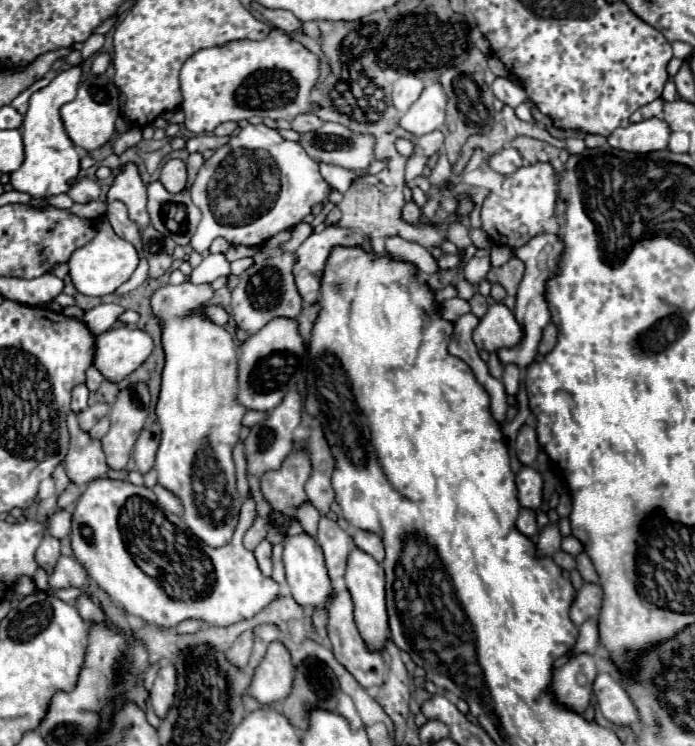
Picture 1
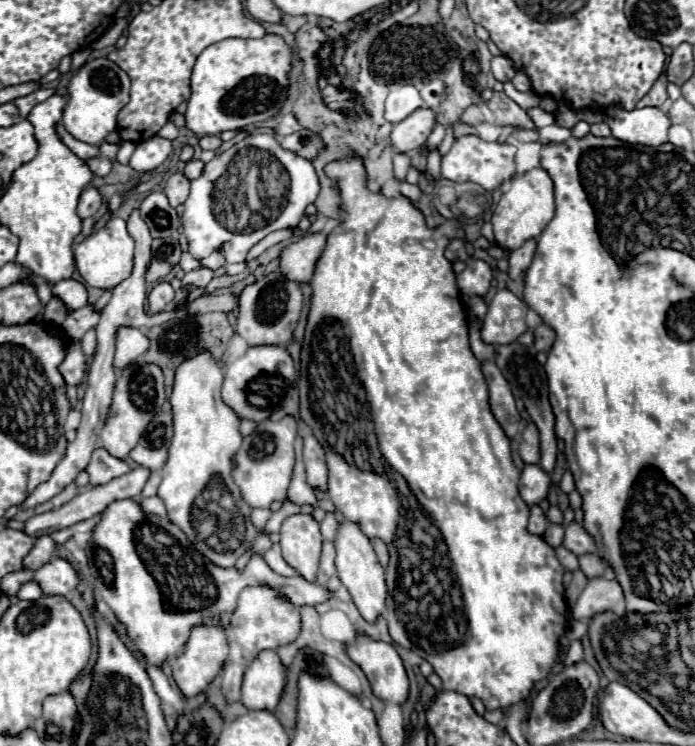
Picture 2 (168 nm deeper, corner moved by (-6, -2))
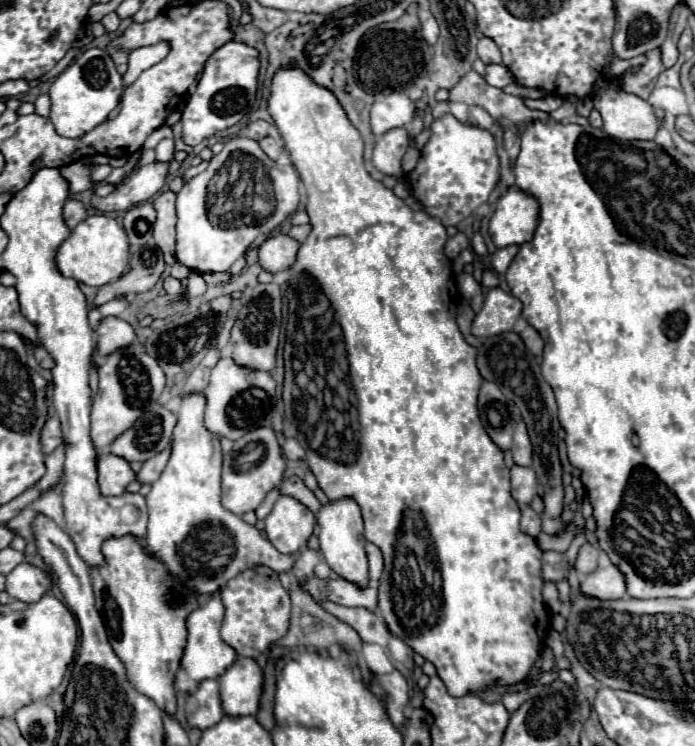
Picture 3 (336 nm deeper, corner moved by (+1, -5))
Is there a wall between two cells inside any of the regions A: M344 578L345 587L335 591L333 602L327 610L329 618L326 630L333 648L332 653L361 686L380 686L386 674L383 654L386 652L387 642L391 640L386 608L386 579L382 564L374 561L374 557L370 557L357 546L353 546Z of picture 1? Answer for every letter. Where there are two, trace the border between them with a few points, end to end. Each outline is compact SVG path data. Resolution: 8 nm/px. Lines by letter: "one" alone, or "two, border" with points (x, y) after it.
A: two, border (345, 587), (352, 599), (353, 619), (364, 646), (368, 650), (377, 651), (382, 655)

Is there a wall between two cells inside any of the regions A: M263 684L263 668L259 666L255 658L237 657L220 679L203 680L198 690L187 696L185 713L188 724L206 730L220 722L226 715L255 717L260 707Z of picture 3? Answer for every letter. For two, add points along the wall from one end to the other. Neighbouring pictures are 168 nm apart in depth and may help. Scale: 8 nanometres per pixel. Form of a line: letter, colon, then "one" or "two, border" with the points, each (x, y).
A: two, border (219, 679), (221, 705), (223, 711), (227, 714)

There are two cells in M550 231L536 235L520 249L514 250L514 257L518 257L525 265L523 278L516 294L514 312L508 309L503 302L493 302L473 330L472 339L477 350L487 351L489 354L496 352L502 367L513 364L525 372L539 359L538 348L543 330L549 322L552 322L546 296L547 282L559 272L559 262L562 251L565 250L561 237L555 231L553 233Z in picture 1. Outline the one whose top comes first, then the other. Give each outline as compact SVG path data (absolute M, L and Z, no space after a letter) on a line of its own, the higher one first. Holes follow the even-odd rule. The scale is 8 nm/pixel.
M547 230L540 235L536 235L527 244L514 250L514 257L518 257L525 265L523 278L520 282L516 294L516 305L514 317L521 325L523 338L512 349L499 349L498 361L500 366L504 367L509 364L516 365L519 370L525 372L527 368L539 359L538 348L543 335L543 330L549 322L552 322L552 315L547 302L547 282L553 279L559 272L559 262L561 261L562 251L565 250L565 244L561 237L553 231Z
M493 302L472 333L472 339L477 350L487 351L489 354L495 353L499 349L512 349L521 341L521 338L523 338L521 325L515 319L514 312L508 309L503 302Z

